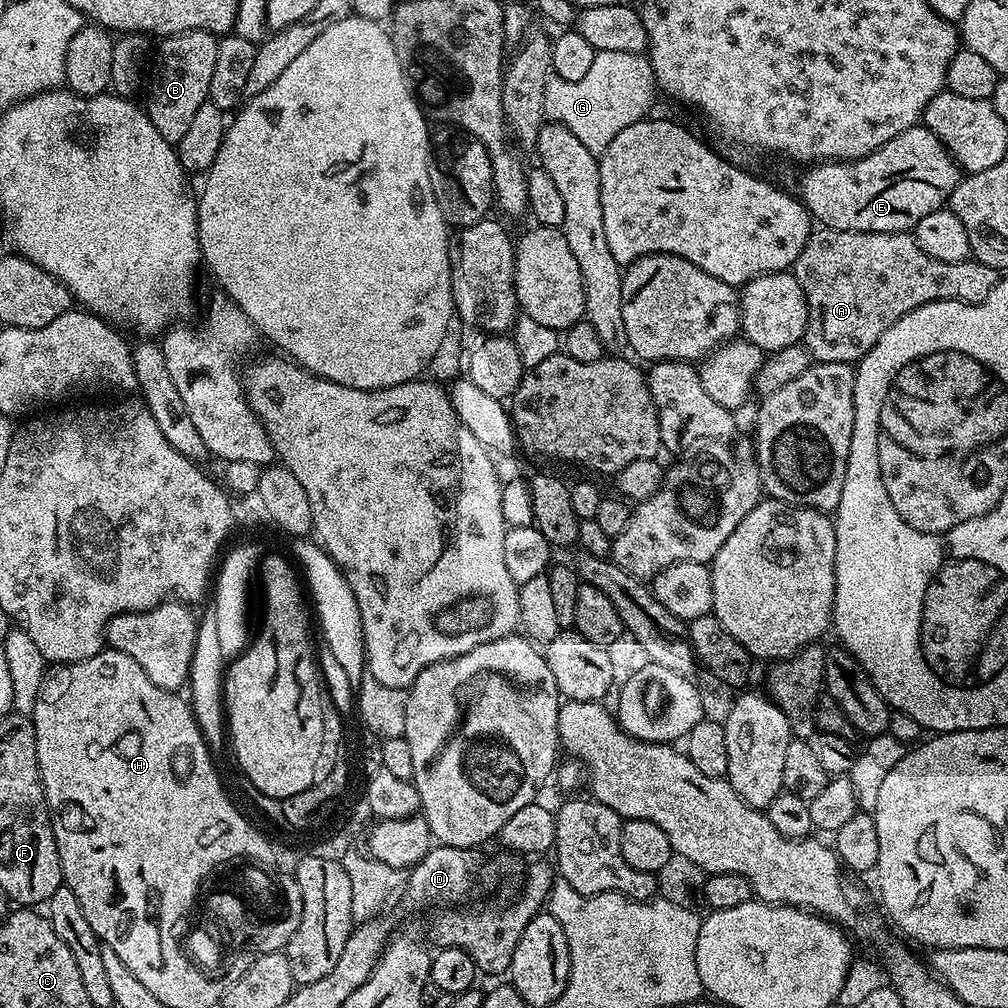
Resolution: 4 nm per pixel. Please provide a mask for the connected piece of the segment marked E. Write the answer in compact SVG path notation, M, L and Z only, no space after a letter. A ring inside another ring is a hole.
M923 126L906 130L902 134L898 134L898 138L890 138L890 142L886 142L886 146L866 154L861 160L829 160L827 162L816 162L805 168L808 169L805 170L804 177L800 180L799 199L817 225L833 228L839 232L912 232L916 224L922 222L922 218L926 218L926 214L934 214L934 210L947 205L948 197L956 189L956 183L962 179L962 169L953 160L952 155L948 153L944 143L930 129Z

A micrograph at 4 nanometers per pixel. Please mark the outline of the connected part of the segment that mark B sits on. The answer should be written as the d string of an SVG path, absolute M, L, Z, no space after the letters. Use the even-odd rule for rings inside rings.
M179 32L176 36L163 37L159 41L160 49L157 52L155 49L151 57L142 107L158 134L162 134L170 145L175 146L185 136L198 106L209 103L210 78L214 74L214 61L218 54L216 42L217 37L210 32Z

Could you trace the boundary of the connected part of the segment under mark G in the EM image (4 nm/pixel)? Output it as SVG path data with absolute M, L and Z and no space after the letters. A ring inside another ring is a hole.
M606 50L597 52L590 66L590 74L586 74L586 78L578 78L578 82L566 82L553 75L549 79L544 95L544 115L549 121L566 126L566 130L578 134L578 142L582 142L586 150L599 154L606 146L610 146L615 136L626 130L626 126L649 115L648 107L651 106L655 96L658 96L658 89L652 73L652 64L647 55L622 50Z

